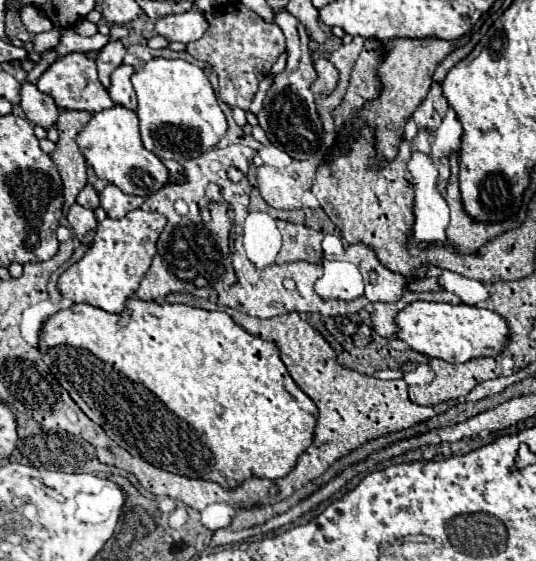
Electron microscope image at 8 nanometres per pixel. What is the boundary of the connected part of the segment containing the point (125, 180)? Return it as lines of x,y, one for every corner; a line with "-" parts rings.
114,105
110,109
94,113
92,119
80,129
76,143
78,143
86,163
92,165
94,173
100,179
106,179
108,183
120,187
128,195
148,197
148,195
156,193
162,185
166,185
170,179
164,163
154,153
150,153
142,147
142,141
138,135
136,113
122,105

